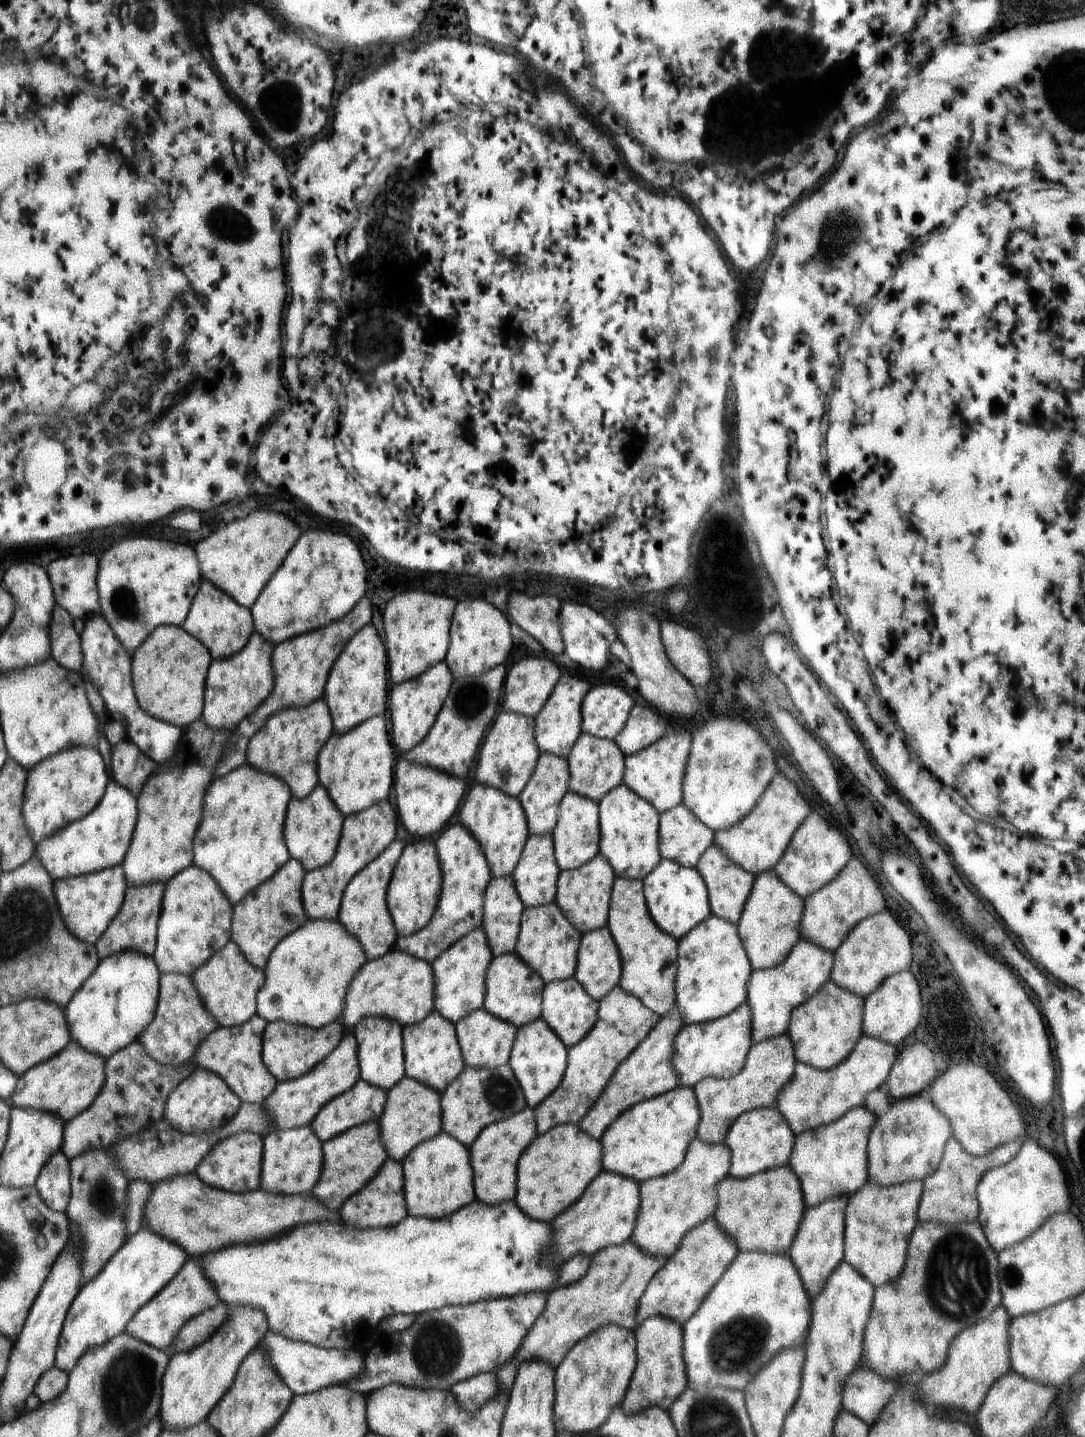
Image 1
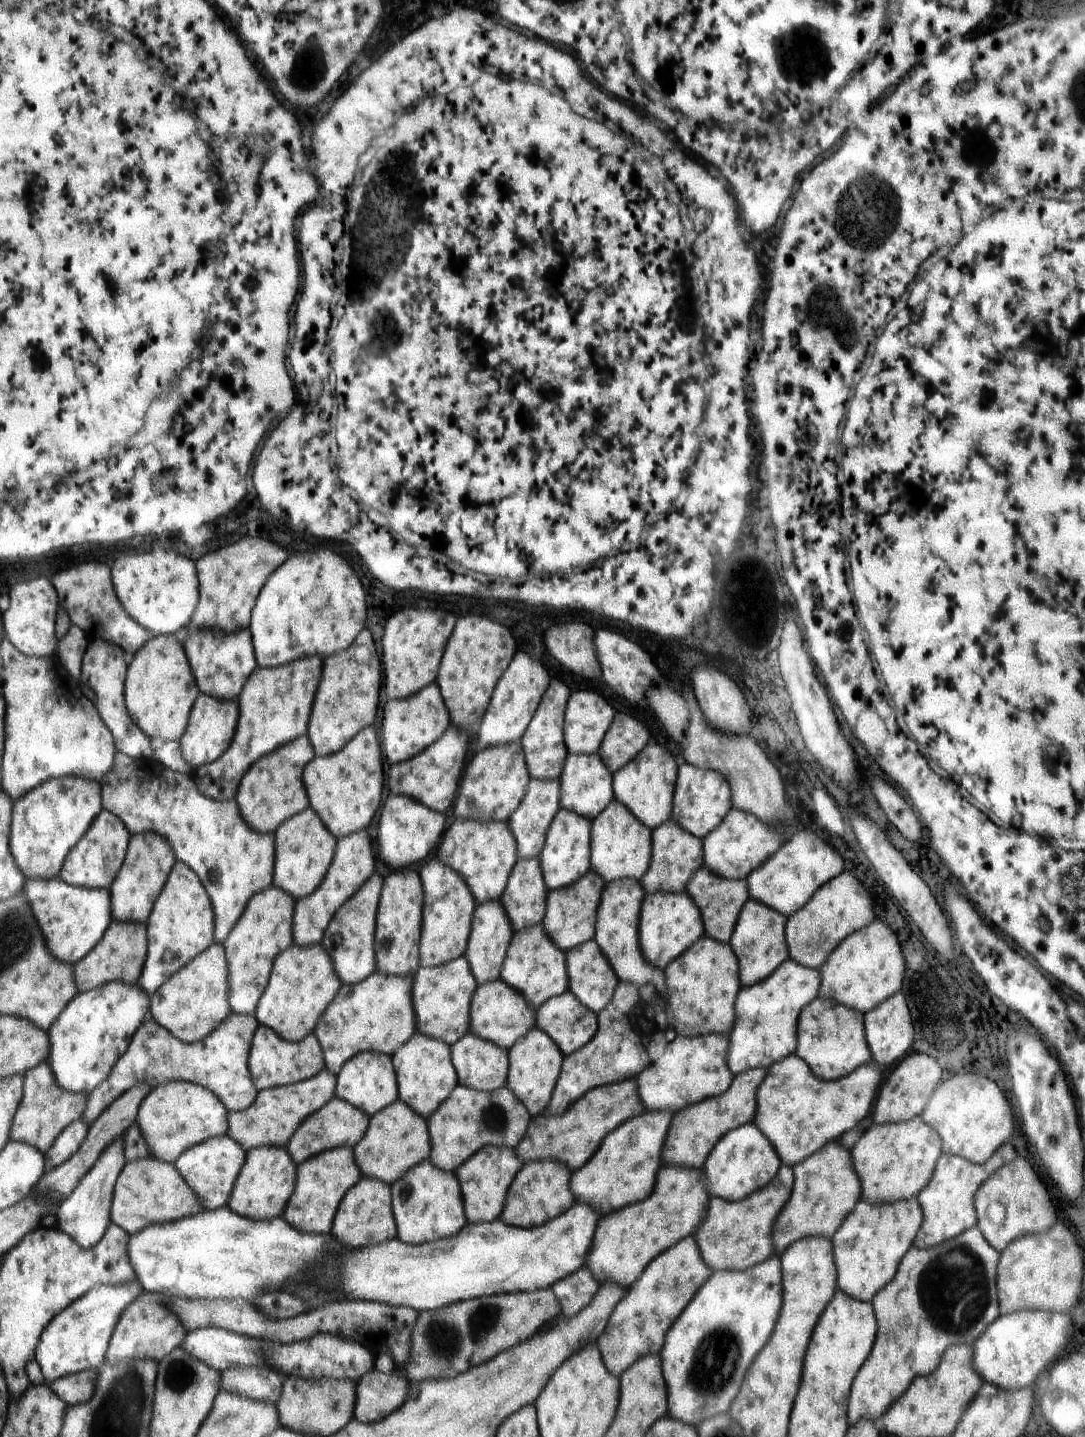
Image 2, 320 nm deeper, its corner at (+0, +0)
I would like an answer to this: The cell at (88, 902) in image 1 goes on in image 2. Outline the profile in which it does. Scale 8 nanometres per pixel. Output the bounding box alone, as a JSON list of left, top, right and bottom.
[23,876,113,963]

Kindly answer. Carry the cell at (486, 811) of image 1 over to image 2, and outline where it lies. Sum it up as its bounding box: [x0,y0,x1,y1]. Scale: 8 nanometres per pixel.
[434,820,518,906]

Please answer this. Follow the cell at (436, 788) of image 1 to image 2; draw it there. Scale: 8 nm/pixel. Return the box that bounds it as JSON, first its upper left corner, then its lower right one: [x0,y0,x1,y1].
[378,794,446,871]

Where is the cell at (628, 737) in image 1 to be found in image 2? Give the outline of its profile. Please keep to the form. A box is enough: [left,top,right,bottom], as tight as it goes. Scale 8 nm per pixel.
[598,713,648,773]

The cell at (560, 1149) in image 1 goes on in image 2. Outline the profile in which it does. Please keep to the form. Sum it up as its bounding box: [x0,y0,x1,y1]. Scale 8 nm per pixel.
[502,1161,574,1228]

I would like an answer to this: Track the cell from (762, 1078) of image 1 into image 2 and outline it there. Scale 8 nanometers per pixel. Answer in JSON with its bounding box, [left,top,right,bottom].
[661,1069,767,1169]

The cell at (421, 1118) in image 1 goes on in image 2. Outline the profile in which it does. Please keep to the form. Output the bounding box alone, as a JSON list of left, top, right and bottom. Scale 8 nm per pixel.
[353,1100,432,1185]

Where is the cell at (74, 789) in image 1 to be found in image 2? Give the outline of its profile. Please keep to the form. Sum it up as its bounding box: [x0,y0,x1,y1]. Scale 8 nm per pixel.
[9,777,103,880]

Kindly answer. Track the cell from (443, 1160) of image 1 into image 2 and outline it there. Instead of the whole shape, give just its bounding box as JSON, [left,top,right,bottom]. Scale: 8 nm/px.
[390,1159,466,1244]

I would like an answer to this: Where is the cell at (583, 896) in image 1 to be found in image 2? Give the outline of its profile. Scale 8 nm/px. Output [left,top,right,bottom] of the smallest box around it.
[543,870,605,952]

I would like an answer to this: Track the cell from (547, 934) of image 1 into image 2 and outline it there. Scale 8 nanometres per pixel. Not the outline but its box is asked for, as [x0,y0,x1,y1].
[500,923,568,1010]

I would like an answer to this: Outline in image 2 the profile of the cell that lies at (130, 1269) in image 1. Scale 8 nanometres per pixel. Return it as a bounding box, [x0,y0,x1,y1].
[35,1280,144,1384]

